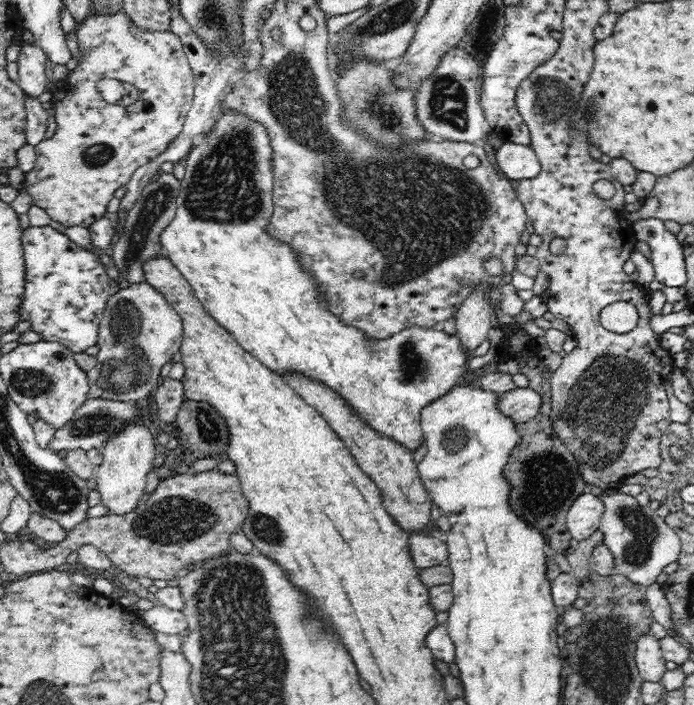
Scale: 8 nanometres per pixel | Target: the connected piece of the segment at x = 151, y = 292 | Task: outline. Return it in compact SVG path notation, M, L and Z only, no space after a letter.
M131 284L115 292L109 299L99 324L97 363L86 372L89 380L87 399L140 400L148 396L162 379L160 369L170 362L172 355L180 350L183 339L183 322L180 315L168 304L165 296L150 284Z

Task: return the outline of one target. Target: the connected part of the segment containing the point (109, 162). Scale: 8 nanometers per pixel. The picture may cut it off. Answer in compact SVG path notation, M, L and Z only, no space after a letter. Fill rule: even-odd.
M120 9L114 14L90 15L82 22L78 23L78 27L75 31L81 58L76 68L70 71L68 76L64 78L64 81L59 85L58 90L52 93L53 109L56 112L54 117L56 121L56 131L51 138L44 139L40 144L35 146L35 155L37 159L35 165L25 174L22 188L30 194L33 204L36 204L36 206L39 206L40 208L44 208L52 220L60 222L60 224L63 224L65 227L81 226L87 228L87 226L90 226L90 224L107 214L106 206L108 206L110 199L114 197L114 192L116 192L120 186L127 184L130 177L135 173L135 170L142 165L148 164L150 160L154 160L156 156L160 156L160 154L168 148L170 142L182 132L185 118L192 106L195 84L194 75L192 75L192 67L190 67L190 63L188 63L182 42L176 34L173 34L170 31L170 28L164 29L164 32L149 32L148 29L138 27L138 25L126 15L126 12L123 9ZM102 78L116 78L122 82L133 84L139 91L137 102L129 107L107 104L100 96L100 93L96 91L96 83L98 80L102 80Z

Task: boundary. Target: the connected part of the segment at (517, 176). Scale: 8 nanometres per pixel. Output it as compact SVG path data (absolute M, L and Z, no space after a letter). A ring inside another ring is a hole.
M506 141L495 152L498 166L513 182L538 176L541 164L531 146Z

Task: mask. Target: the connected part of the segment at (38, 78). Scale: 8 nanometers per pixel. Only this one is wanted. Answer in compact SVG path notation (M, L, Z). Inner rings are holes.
M21 44L20 53L17 58L18 64L18 86L25 92L25 95L38 97L42 92L47 91L49 78L46 77L47 54L38 46Z

